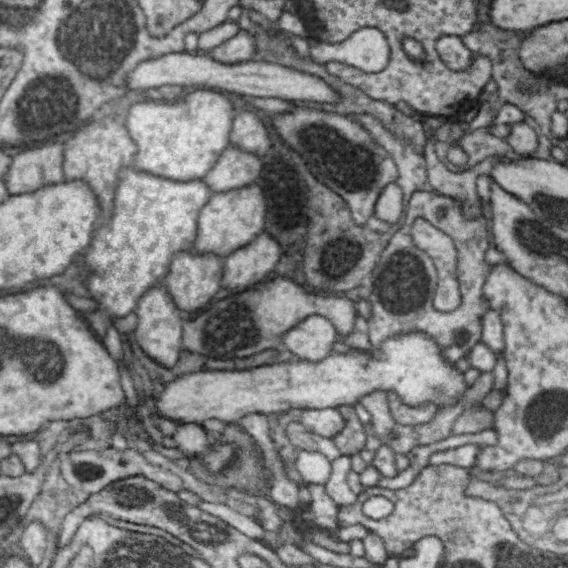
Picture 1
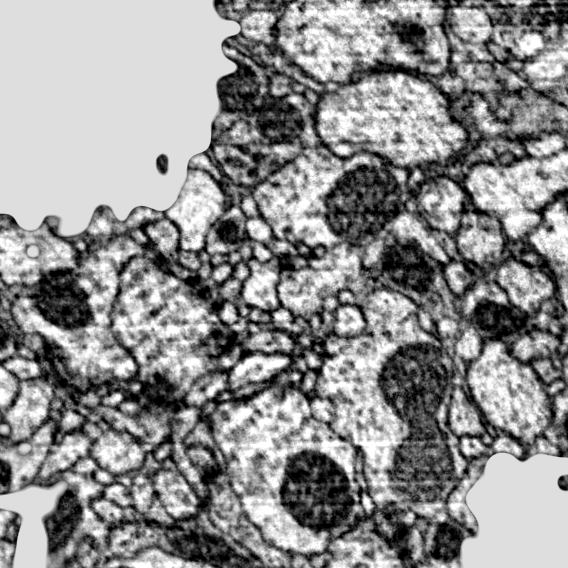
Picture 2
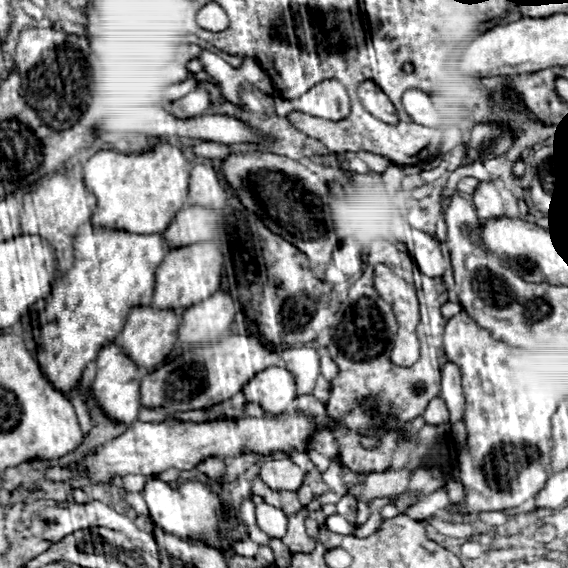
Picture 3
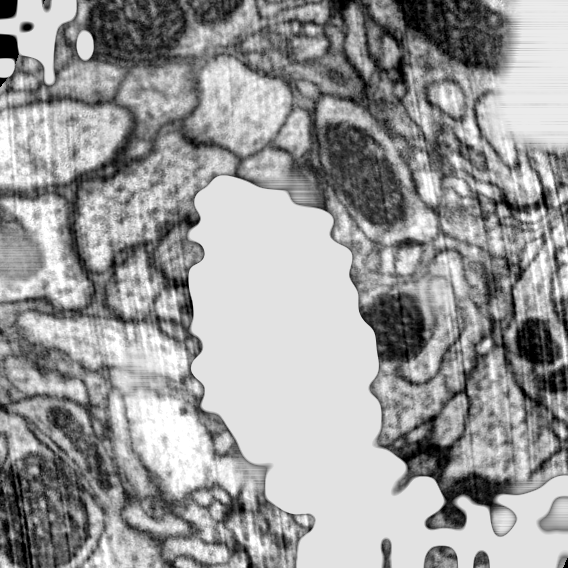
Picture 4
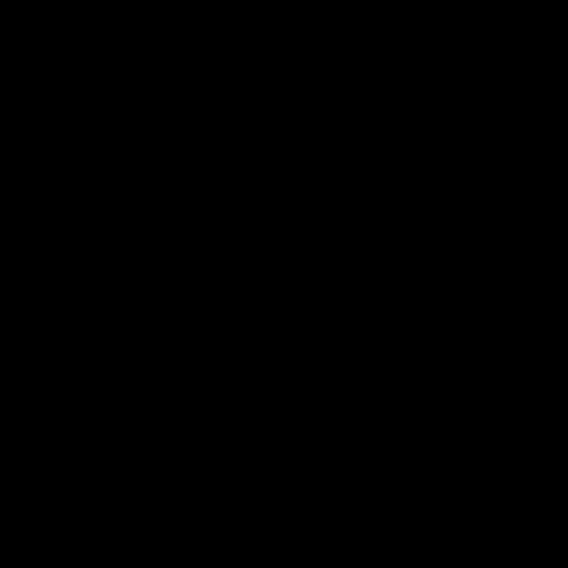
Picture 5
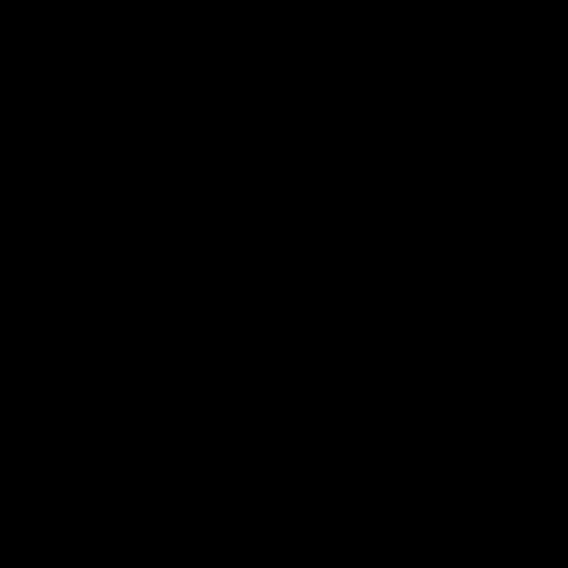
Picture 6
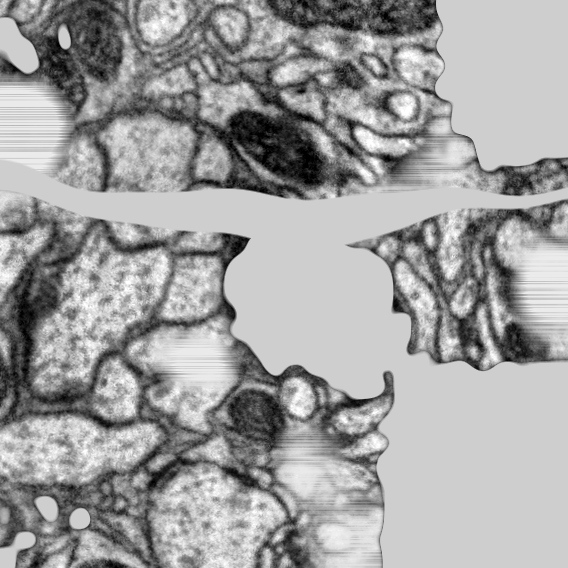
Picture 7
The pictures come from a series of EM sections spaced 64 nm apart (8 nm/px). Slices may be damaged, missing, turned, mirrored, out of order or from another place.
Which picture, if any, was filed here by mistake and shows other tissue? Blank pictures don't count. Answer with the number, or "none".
2

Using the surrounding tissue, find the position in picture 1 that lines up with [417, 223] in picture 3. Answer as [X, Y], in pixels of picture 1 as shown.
[456, 172]

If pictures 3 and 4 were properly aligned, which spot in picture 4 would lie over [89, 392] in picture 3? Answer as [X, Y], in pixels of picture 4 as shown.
[111, 274]

